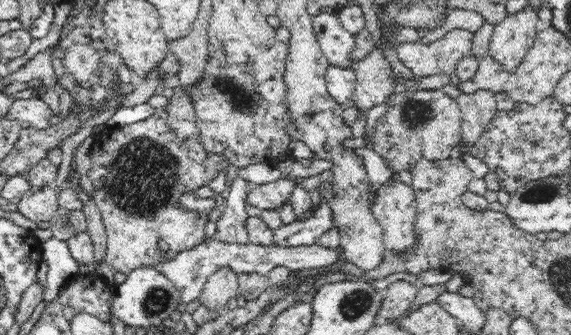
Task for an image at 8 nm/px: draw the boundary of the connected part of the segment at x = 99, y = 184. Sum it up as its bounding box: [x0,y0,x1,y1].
[87,85,230,275]

